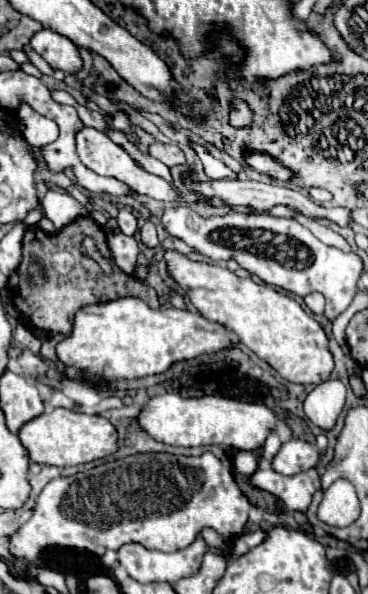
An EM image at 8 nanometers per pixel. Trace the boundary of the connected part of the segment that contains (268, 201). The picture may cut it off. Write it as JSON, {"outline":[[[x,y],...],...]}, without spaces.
{"outline":[[[188,168],[186,172],[182,172],[182,184],[188,188],[188,190],[194,190],[194,192],[200,192],[204,196],[216,196],[228,204],[246,204],[246,206],[254,206],[258,210],[268,210],[276,204],[286,204],[286,206],[294,206],[298,208],[302,214],[310,216],[310,218],[318,218],[318,220],[332,220],[340,226],[348,226],[350,224],[350,210],[346,208],[324,208],[320,204],[314,204],[310,198],[306,198],[300,190],[292,190],[284,184],[278,184],[278,182],[242,182],[242,180],[198,180],[194,170]]]}

